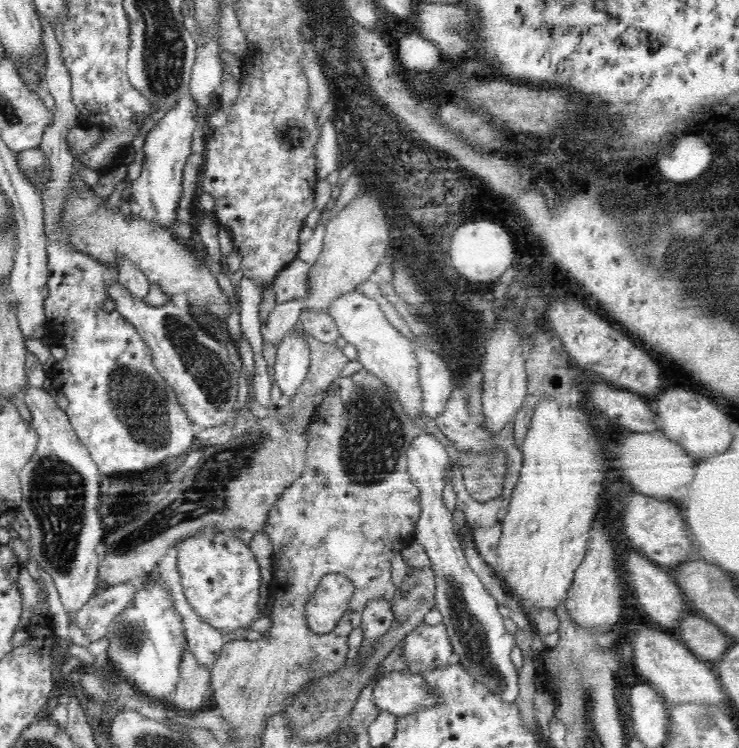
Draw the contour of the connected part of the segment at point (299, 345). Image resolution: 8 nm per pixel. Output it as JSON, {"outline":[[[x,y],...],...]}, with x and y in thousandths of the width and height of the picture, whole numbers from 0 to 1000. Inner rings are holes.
{"outline":[[[390,445],[375,465],[371,508],[380,523],[375,541],[391,541],[419,492],[419,467],[409,445]]]}

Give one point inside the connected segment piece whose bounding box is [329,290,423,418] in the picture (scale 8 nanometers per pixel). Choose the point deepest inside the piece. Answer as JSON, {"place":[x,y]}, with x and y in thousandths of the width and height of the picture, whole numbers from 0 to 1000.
{"place":[517,468]}

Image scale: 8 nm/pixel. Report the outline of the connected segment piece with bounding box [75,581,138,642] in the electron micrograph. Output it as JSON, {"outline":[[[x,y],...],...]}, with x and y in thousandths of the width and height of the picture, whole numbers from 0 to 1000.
{"outline":[[[168,778],[133,790],[106,818],[101,830],[124,858],[147,845],[147,837],[169,810],[181,801],[187,778]]]}

